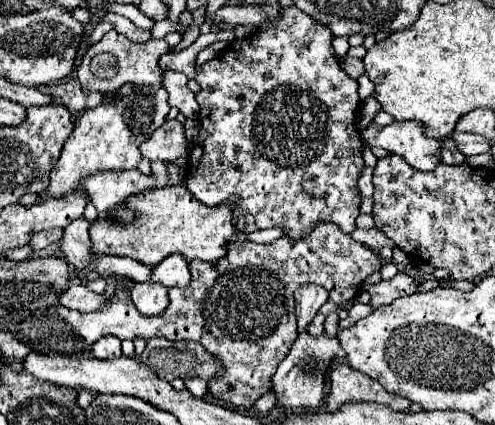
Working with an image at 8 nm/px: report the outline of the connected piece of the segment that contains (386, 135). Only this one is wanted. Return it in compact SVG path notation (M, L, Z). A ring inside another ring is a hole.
M394 121L386 127L376 123L362 131L362 137L370 147L382 147L394 155L406 159L406 163L418 171L432 171L440 163L440 141L426 139L422 123L418 121Z

